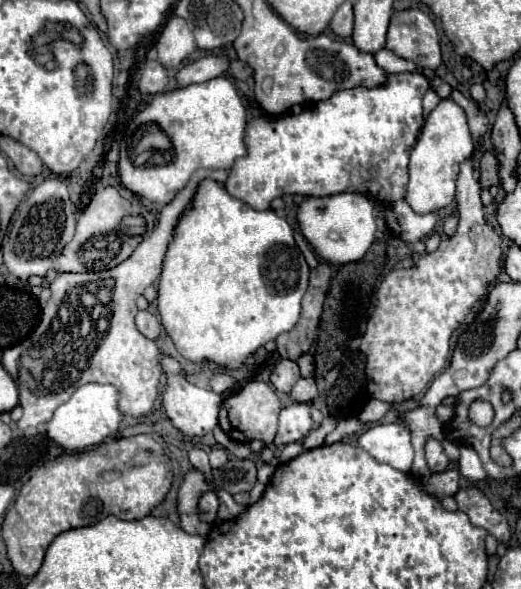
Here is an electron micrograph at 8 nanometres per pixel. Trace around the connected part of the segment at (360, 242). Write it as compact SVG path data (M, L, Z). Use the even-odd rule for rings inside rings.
M334 193L326 197L306 197L296 211L302 235L316 253L334 265L360 261L376 239L374 203L362 193ZM334 235L338 235L334 239Z

